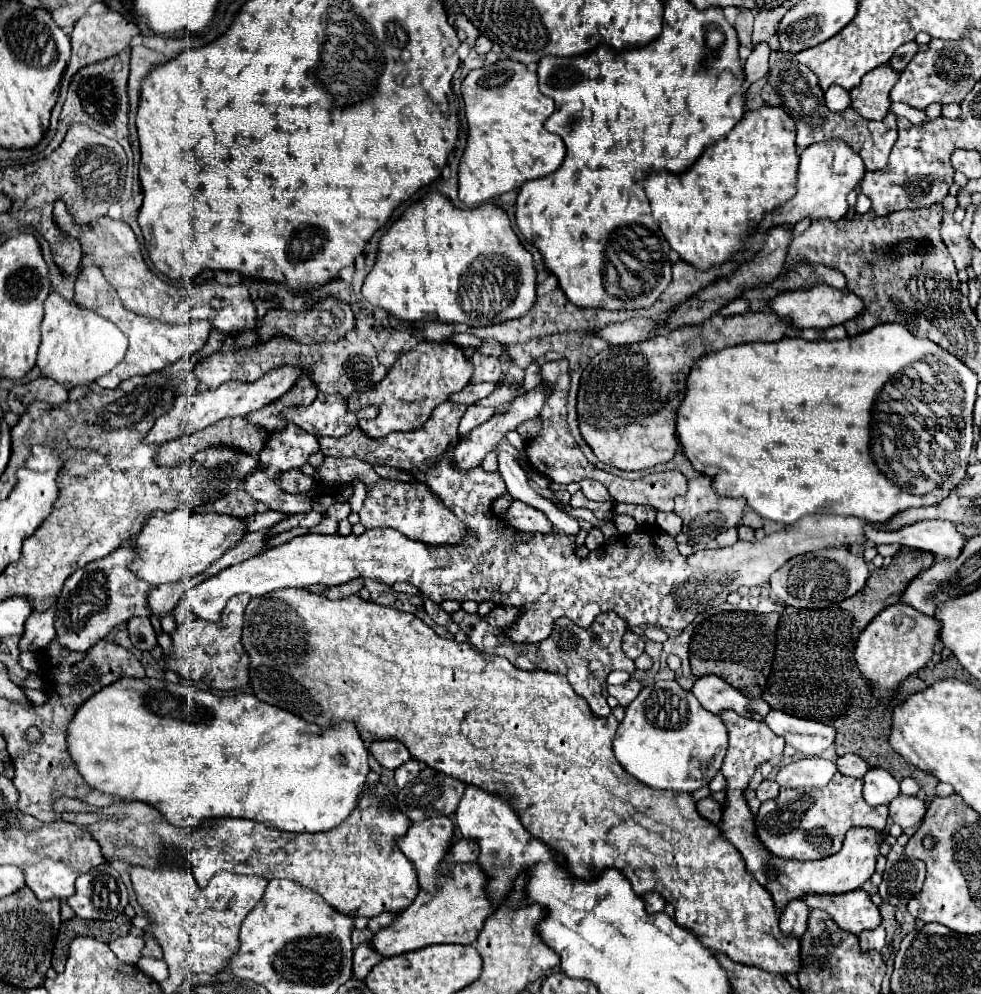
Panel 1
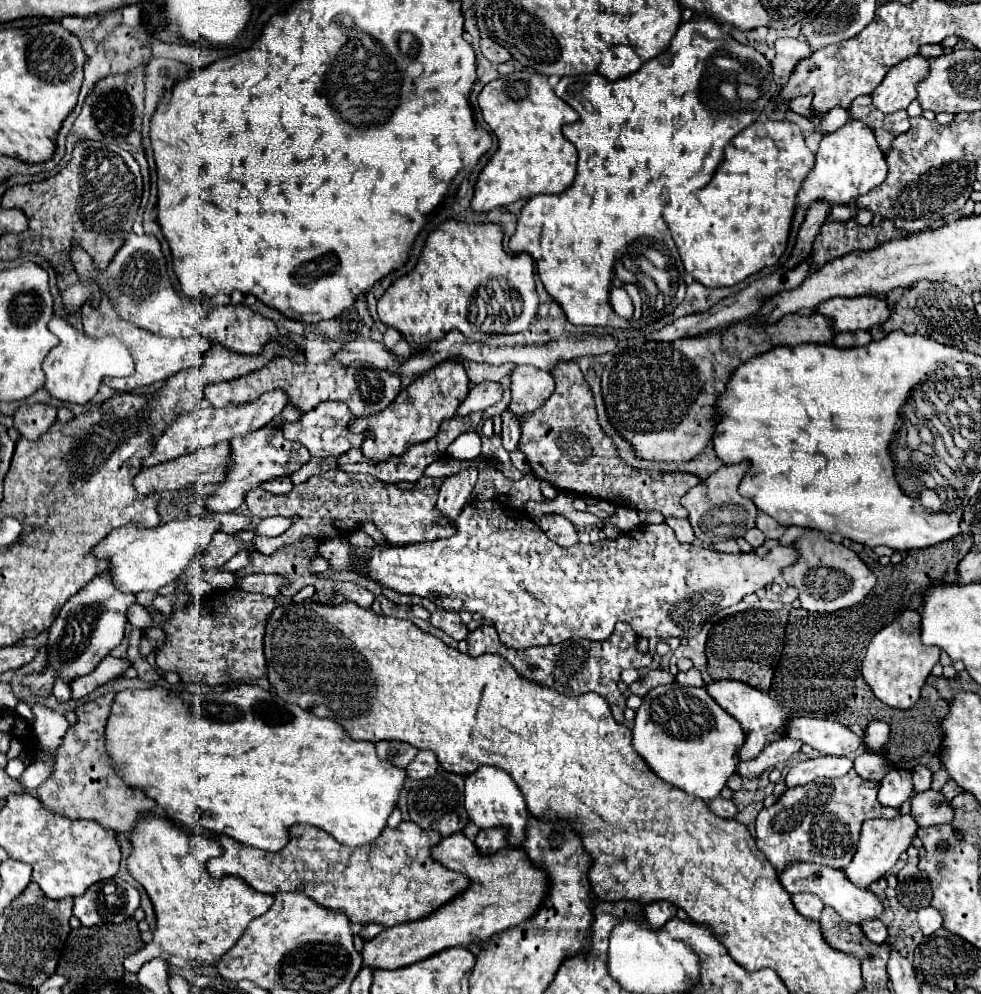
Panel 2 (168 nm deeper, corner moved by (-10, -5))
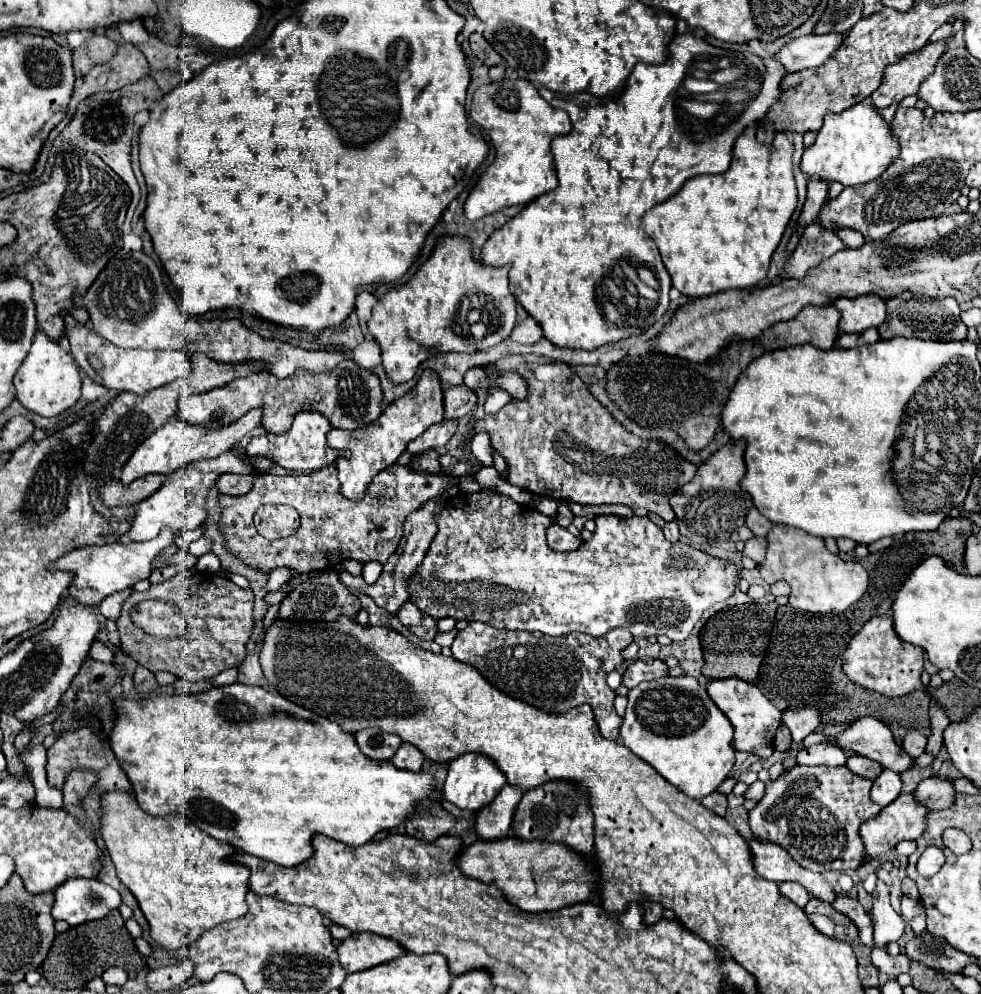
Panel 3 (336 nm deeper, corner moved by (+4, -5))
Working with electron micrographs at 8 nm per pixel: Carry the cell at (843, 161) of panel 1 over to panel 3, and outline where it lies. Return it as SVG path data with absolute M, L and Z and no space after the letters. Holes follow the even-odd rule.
M859 102L839 114L827 114L823 128L817 132L817 142L805 150L801 168L817 180L839 180L843 186L857 186L877 180L899 156L899 140L891 124L879 114L871 102Z

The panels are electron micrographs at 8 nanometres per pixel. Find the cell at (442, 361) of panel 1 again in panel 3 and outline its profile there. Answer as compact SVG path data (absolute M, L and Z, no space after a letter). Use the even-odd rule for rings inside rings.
M423 370L417 386L405 396L397 398L393 404L385 408L385 412L365 428L351 432L349 454L341 454L335 460L337 476L341 482L341 494L349 500L361 500L367 494L367 488L375 474L395 464L399 456L407 450L407 444L421 436L429 426L443 420L443 388L441 380L433 370Z

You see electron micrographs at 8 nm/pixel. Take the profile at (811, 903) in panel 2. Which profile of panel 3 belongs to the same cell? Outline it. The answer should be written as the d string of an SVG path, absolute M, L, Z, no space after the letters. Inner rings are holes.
M781 882L779 890L781 890L781 896L789 898L791 902L795 902L799 908L803 908L811 898L811 894L797 882Z

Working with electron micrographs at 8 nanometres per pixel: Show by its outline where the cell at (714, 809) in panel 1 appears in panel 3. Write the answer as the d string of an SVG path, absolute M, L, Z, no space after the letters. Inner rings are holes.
M713 792L705 798L701 798L701 804L705 808L709 808L711 812L715 812L717 816L725 816L725 812L727 812L727 796L721 792Z

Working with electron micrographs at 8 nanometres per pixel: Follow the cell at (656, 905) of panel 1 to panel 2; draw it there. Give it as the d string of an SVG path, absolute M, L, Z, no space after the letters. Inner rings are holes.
M659 900L659 902L651 902L651 904L647 904L647 906L643 908L643 918L645 918L645 922L647 922L651 928L659 930L659 928L663 928L671 918L675 918L675 912L677 912L677 908L675 908L671 902Z

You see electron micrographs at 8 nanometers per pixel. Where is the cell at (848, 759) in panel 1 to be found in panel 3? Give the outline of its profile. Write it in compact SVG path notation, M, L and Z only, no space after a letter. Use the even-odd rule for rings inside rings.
M851 754L847 758L847 768L851 772L857 772L857 774L861 774L865 778L871 778L871 780L875 780L883 772L883 766L881 764L873 762L873 760L865 758L865 756L859 756L859 754Z

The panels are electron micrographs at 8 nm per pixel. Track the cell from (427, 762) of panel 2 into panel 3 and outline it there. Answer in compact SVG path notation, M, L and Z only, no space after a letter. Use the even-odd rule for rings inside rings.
M401 744L401 748L391 758L391 762L401 770L419 772L423 762L425 762L425 756L417 748L413 748L413 744Z

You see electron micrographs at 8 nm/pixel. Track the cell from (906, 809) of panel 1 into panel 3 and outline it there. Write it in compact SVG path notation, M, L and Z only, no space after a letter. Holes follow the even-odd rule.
M931 776L923 780L917 790L913 792L921 804L925 804L929 810L943 810L951 808L955 802L955 788L953 780L945 776Z

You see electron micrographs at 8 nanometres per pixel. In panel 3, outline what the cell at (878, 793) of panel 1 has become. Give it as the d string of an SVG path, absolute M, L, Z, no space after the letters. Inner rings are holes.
M883 770L881 776L873 782L871 788L871 800L879 806L891 804L901 794L901 778L893 770Z

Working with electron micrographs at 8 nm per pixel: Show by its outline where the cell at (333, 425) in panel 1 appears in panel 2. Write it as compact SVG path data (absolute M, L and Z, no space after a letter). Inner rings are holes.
M323 402L317 408L313 408L311 412L303 414L301 420L297 424L283 424L283 434L287 440L295 440L301 442L311 456L319 456L319 458L339 458L341 454L345 454L351 448L359 448L365 440L365 434L353 434L349 430L349 422L351 422L353 414L349 412L347 404L343 402Z

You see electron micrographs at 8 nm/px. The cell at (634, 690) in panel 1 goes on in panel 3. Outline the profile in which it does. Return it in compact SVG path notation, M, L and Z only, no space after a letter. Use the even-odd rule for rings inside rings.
M643 656L639 660L633 660L627 666L627 670L623 674L623 684L627 688L633 688L643 680L655 680L655 678L663 678L667 674L669 674L669 668L667 668L667 664L663 660Z

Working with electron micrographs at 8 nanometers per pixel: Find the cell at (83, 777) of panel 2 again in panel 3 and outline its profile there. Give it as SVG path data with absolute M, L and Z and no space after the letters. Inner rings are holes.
M81 728L77 732L65 732L61 734L55 744L47 750L47 780L51 786L55 788L63 788L65 784L65 776L69 774L69 770L75 768L83 768L83 770L97 770L99 780L95 784L97 792L111 792L111 790L125 790L131 792L131 782L127 780L125 772L121 770L119 762L115 760L115 754L111 752L111 748L101 742L101 738L97 738L89 728Z

